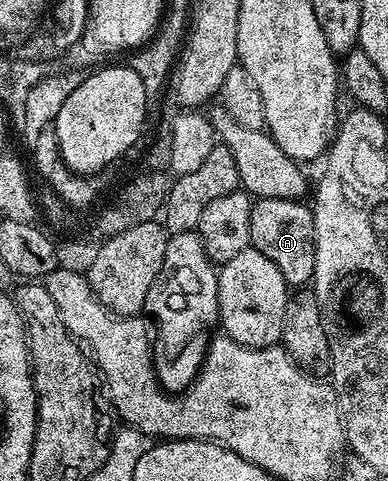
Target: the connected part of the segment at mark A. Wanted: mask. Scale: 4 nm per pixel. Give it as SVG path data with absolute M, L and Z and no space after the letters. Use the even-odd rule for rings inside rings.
M260 197L252 204L249 215L250 248L261 251L270 259L287 280L288 286L303 287L315 275L315 232L313 231L313 209L302 200Z

